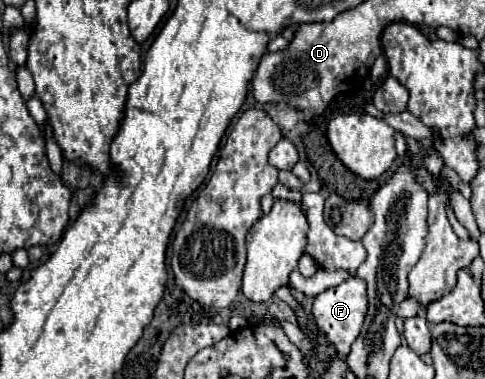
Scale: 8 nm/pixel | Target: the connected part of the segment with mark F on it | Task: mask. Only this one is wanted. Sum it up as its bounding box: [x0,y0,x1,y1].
[313,275,369,355]

